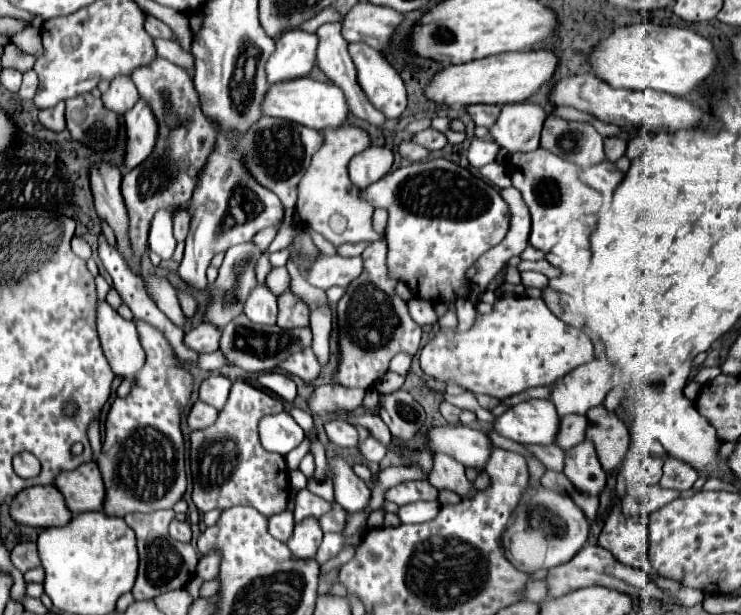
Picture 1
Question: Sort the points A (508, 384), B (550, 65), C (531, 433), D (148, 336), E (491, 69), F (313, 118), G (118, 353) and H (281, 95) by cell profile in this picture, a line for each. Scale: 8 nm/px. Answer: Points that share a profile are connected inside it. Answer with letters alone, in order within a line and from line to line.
A
B E
C
D
F H
G

